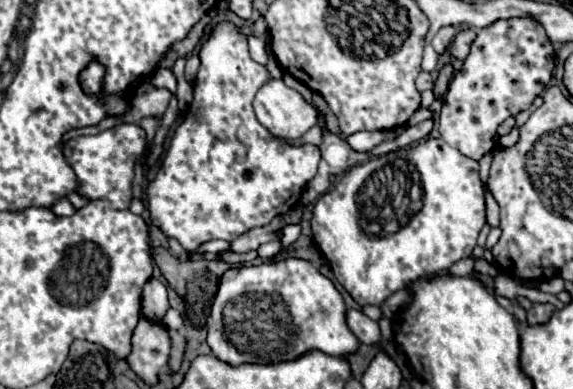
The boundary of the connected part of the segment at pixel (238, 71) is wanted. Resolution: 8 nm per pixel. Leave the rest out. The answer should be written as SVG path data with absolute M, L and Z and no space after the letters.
M229 22L217 24L209 40L201 46L199 58L201 68L195 80L195 96L187 112L189 116L175 130L165 160L155 180L149 182L145 190L151 222L157 224L161 232L167 232L167 236L175 236L185 250L195 250L209 240L235 240L251 228L269 224L275 216L285 212L289 204L297 202L305 184L317 174L321 160L317 146L303 144L295 148L283 144L255 118L251 102L259 86L271 80L271 76L265 66L251 60L245 34L241 34Z

